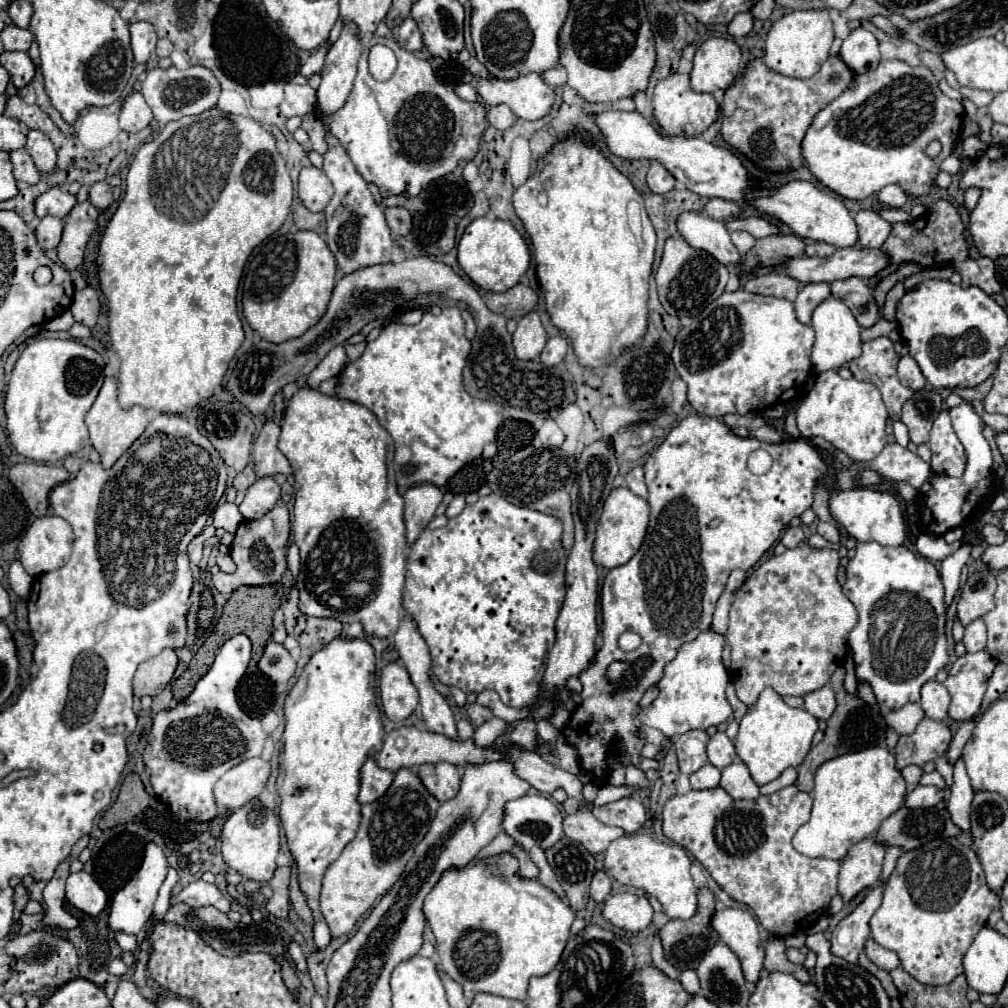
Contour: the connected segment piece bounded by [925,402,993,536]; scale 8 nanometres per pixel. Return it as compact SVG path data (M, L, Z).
M963 402L961 406L949 410L949 414L951 414L955 434L967 454L967 468L961 478L951 478L951 476L943 476L943 474L937 474L937 476L931 474L931 478L929 478L931 490L925 500L925 510L929 510L927 528L931 534L937 534L937 536L943 536L945 532L949 532L953 528L959 528L963 524L963 520L969 516L969 512L975 508L979 498L983 494L987 494L989 484L991 484L991 464L993 464L989 444L981 434L983 420L971 410L971 404Z

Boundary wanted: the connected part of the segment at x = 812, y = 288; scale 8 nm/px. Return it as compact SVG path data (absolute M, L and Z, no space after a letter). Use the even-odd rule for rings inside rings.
M807 284L805 288L801 288L797 300L793 302L795 304L795 314L797 314L797 320L803 322L803 324L809 324L811 322L811 312L813 308L823 302L827 296L831 294L829 290L829 284Z

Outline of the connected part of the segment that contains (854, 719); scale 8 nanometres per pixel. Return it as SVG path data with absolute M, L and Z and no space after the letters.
M837 668L835 674L831 676L831 688L835 690L835 698L837 698L837 708L833 712L833 716L827 720L827 730L825 730L825 738L811 748L811 752L807 754L805 762L797 768L799 772L799 778L795 782L795 786L801 790L801 792L811 792L813 790L813 776L817 772L817 768L839 756L839 754L847 754L847 752L857 752L857 750L863 750L863 748L869 748L869 746L885 746L885 720L881 716L877 716L861 698L857 696L851 696L843 690L843 676L845 676L845 670L843 668Z

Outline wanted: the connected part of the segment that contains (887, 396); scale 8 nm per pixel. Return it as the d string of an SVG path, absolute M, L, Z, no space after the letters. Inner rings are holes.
M885 336L865 342L863 354L849 362L853 378L875 384L879 388L891 420L899 420L901 406L913 396L911 388L901 386L897 378L897 364L899 356L893 348L893 342Z

